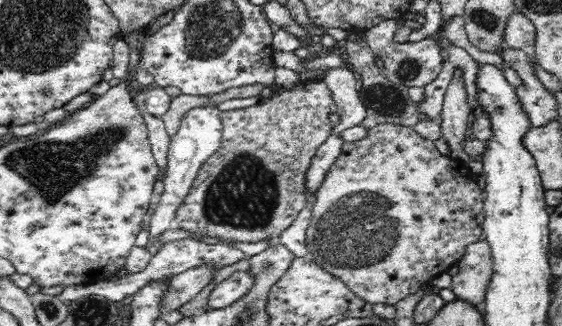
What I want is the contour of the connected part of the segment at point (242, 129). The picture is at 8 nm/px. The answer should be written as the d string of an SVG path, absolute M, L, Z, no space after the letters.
M300 80L292 89L277 88L274 95L261 100L253 106L247 106L222 112L220 114L221 123L223 123L222 137L219 148L201 165L197 178L189 190L189 194L185 200L179 205L175 213L178 228L187 230L192 236L209 236L209 238L221 238L225 242L259 242L259 240L268 240L269 238L277 238L283 230L287 230L293 220L306 203L305 190L305 173L307 172L311 159L316 155L315 151L331 136L333 132L333 124L329 120L330 114L337 113L337 105L329 87L323 81Z

